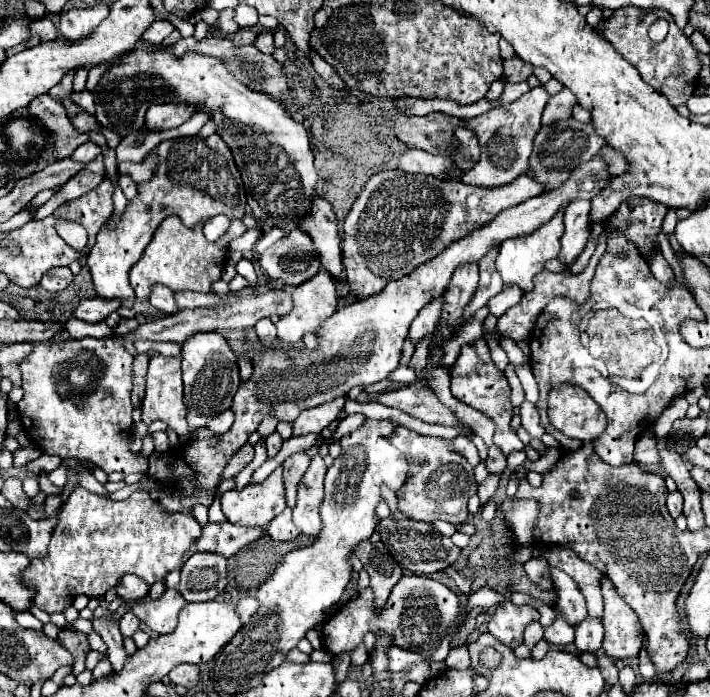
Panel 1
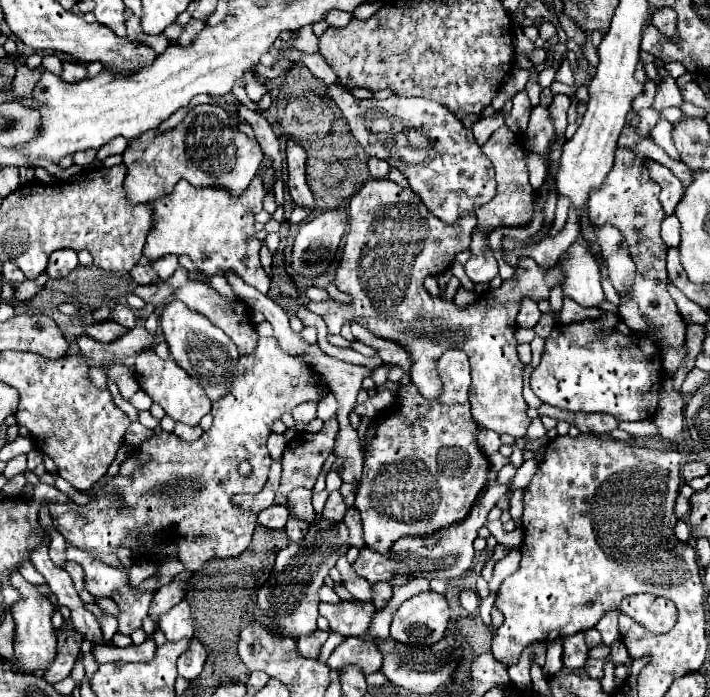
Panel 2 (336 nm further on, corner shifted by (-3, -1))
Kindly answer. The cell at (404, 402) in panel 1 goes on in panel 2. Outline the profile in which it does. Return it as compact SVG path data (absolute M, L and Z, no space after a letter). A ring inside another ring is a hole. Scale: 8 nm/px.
M328 394L324 400L318 402L318 418L320 420L328 420L332 416L336 416L336 410L338 410L338 402L334 398L334 394Z

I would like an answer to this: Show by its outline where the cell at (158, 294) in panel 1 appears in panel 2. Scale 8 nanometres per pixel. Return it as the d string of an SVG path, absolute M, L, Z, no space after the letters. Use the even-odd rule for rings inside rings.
M150 264L148 266L134 266L130 270L130 274L138 284L152 284L154 280L158 280L158 274L154 274L154 268Z

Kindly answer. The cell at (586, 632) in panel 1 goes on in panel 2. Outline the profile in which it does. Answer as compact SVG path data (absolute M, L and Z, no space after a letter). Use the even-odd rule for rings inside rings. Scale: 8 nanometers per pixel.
M588 660L586 666L584 666L584 672L590 676L590 678L596 678L600 680L602 678L602 666L604 666L604 660Z

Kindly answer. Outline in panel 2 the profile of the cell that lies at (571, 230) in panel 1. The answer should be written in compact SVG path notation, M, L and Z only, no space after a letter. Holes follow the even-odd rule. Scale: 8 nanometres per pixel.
M574 242L566 256L568 258L562 260L562 270L566 274L566 280L562 282L564 296L586 308L600 306L606 298L600 284L600 270L590 252L580 242Z

